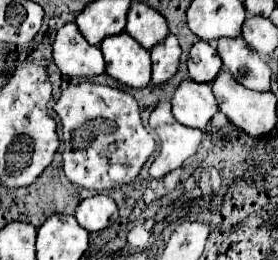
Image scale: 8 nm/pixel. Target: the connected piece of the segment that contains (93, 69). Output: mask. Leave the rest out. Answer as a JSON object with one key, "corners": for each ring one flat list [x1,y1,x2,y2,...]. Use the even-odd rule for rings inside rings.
{"corners":[[67,23,57,31,53,61,67,77,95,77,105,73,101,49,89,45,75,23]]}

